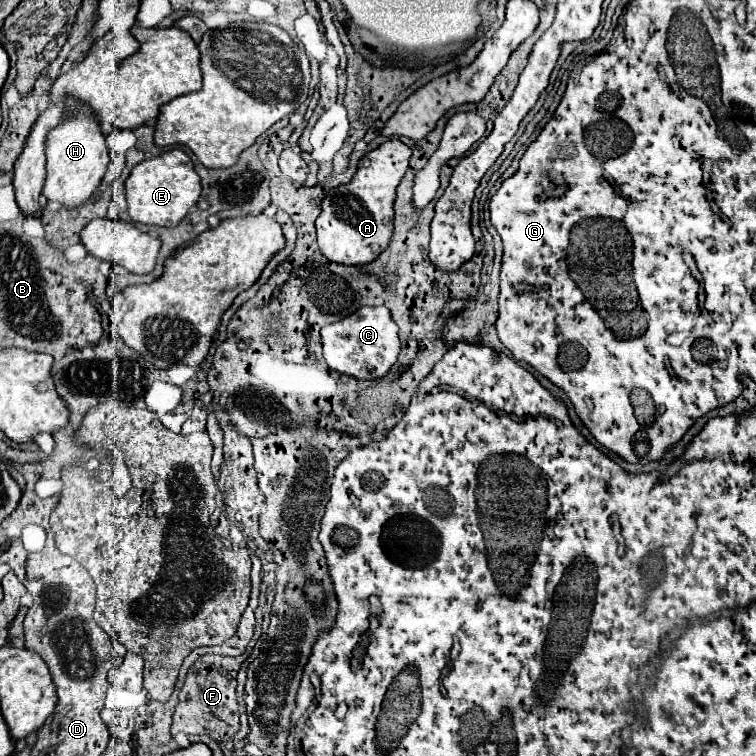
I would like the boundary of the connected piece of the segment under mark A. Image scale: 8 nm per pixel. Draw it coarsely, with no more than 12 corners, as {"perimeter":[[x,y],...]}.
{"perimeter":[[387,140],[329,190],[315,222],[329,262],[389,246],[409,146]]}

